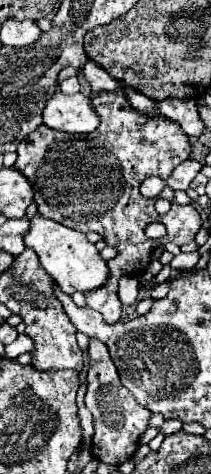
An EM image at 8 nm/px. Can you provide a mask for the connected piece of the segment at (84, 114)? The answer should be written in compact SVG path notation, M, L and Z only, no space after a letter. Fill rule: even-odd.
M56 90L56 94L44 106L42 120L48 128L68 134L88 134L98 128L98 118L88 96L82 92L68 96L62 90Z

